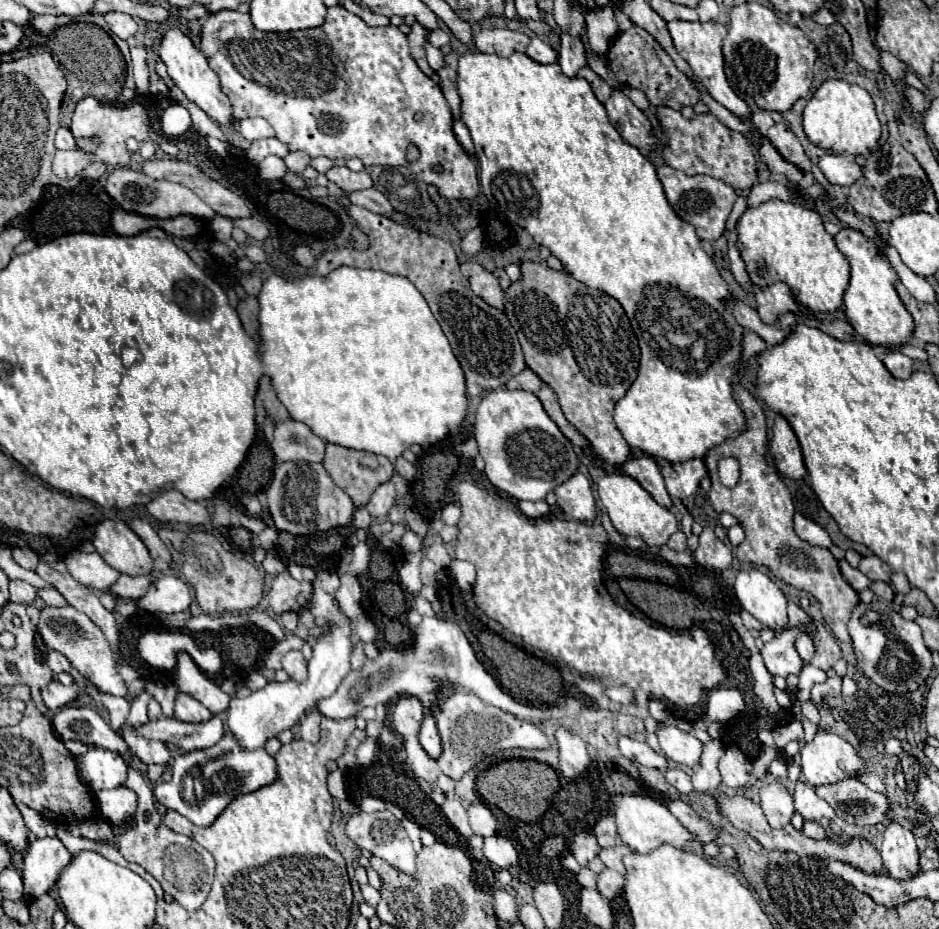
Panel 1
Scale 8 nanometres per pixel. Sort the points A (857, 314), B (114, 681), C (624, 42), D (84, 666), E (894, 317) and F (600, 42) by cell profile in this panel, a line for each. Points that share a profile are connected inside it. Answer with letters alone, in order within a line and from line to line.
A E
B D
C
F

